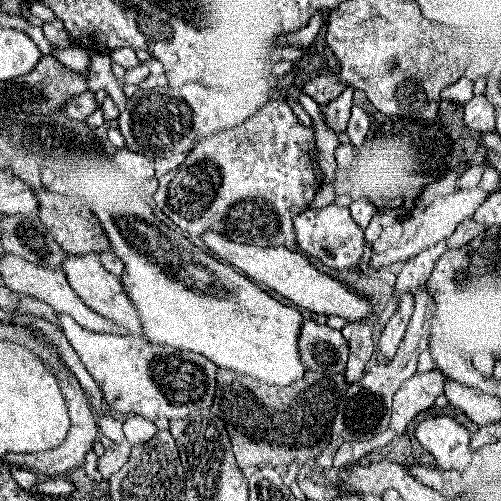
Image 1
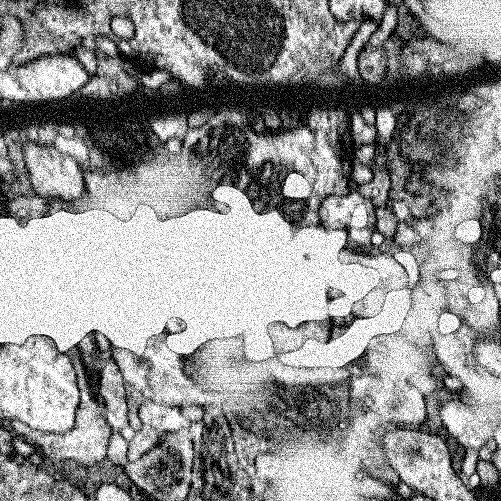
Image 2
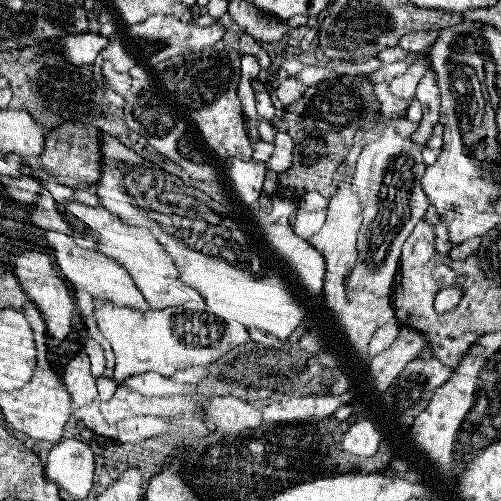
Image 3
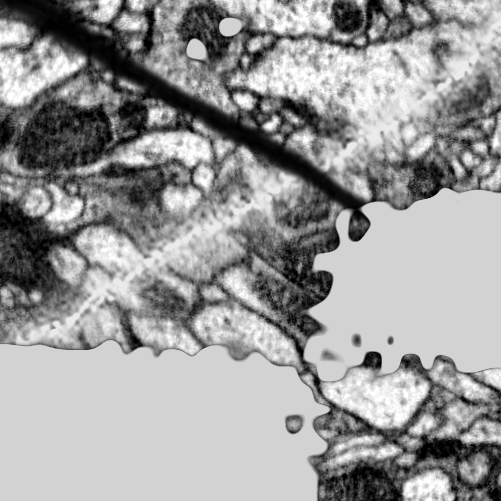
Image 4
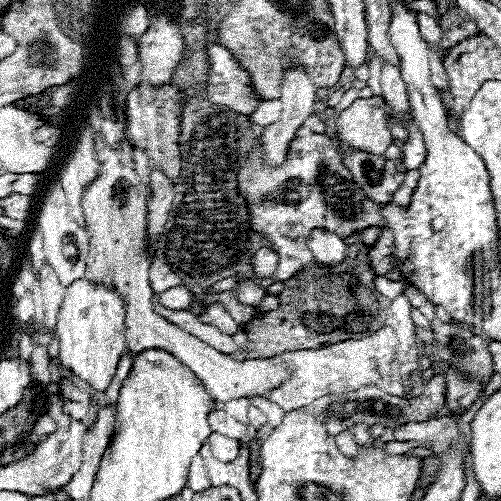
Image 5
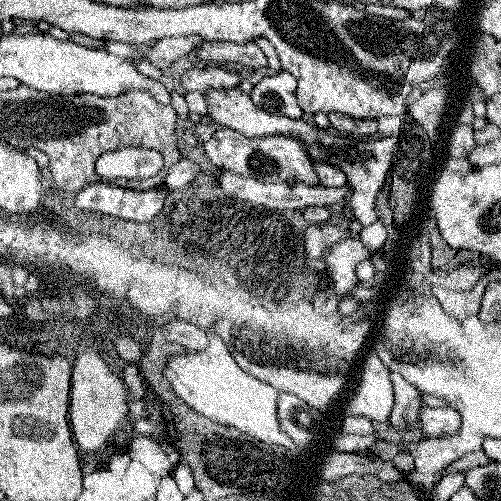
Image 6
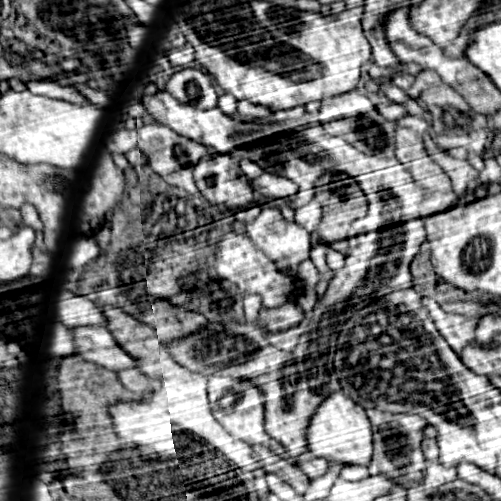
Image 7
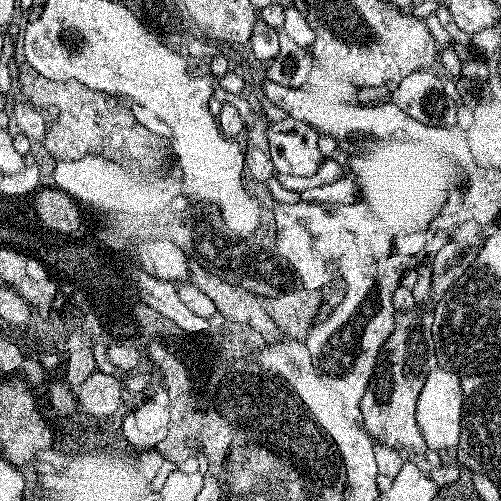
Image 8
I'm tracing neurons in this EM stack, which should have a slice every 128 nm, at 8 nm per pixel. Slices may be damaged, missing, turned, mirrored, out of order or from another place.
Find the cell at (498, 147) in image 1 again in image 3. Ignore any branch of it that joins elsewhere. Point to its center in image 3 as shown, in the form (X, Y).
(389, 104)

